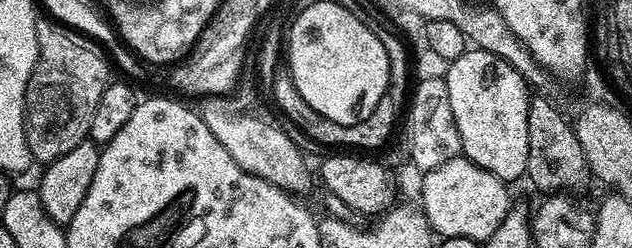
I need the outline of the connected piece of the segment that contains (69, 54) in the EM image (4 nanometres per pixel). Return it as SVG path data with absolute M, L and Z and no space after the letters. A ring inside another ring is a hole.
M40 20L36 24L36 44L38 59L26 85L26 139L31 159L45 164L89 139L92 112L96 112L96 104L112 75L107 55L85 34L57 20Z

